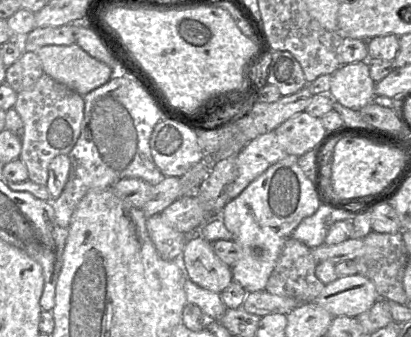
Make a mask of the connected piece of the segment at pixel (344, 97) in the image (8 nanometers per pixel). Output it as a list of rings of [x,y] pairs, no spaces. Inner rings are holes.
[[[368,61],[341,65],[331,75],[330,96],[344,107],[360,111],[375,99]]]

